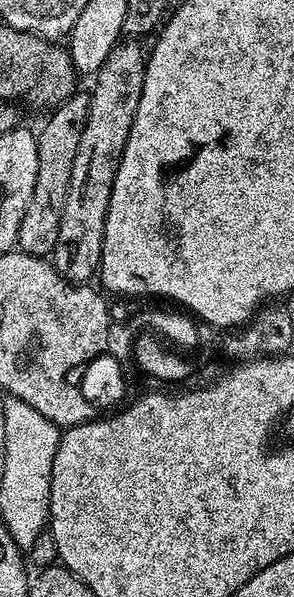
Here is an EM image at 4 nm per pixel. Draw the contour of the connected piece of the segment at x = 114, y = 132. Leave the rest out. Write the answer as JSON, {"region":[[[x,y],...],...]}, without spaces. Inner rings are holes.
{"region":[[[121,40],[106,56],[106,64],[94,76],[96,82],[90,89],[88,99],[90,108],[86,116],[86,128],[82,128],[82,140],[78,143],[78,156],[74,156],[74,172],[70,172],[70,188],[66,196],[66,204],[62,208],[62,220],[58,228],[56,247],[52,249],[50,261],[56,270],[73,284],[88,284],[97,277],[102,256],[102,240],[106,232],[106,212],[110,204],[110,192],[114,188],[114,176],[118,172],[118,164],[122,160],[122,152],[126,148],[126,140],[130,136],[130,128],[134,128],[134,116],[138,116],[138,100],[142,100],[142,84],[146,80],[146,50],[136,40]]]}

